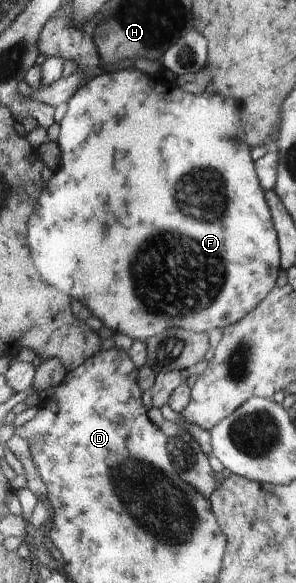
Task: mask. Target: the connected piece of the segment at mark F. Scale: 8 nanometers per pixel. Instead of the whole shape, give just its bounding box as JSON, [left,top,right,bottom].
[30,67,280,341]

